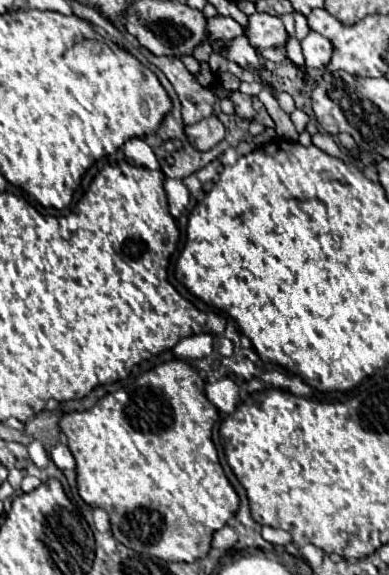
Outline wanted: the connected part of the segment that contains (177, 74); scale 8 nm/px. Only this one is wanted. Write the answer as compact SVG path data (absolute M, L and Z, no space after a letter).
M139 47L139 49L173 83L173 87L179 95L179 101L183 105L185 125L193 125L199 119L211 117L217 111L217 97L211 93L211 89L199 87L199 83L195 83L195 77L187 71L187 67L183 65L181 59L177 59L177 57L157 57L157 55L151 55L143 47Z

